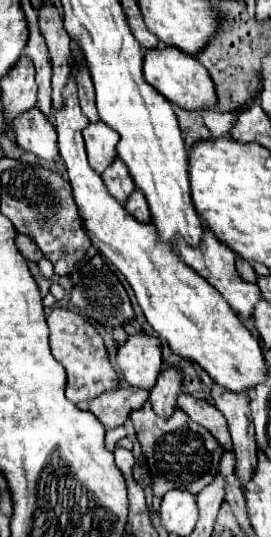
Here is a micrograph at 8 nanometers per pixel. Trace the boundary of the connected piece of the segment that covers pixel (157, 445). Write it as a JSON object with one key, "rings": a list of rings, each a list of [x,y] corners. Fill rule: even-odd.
{"rings":[[[145,402],[143,408],[131,412],[131,420],[153,476],[155,496],[163,498],[163,494],[171,488],[187,488],[191,494],[199,494],[199,490],[203,490],[219,472],[219,460],[223,454],[221,444],[209,430],[195,424],[183,410],[177,408],[171,418],[161,418],[151,410],[151,404]]]}

